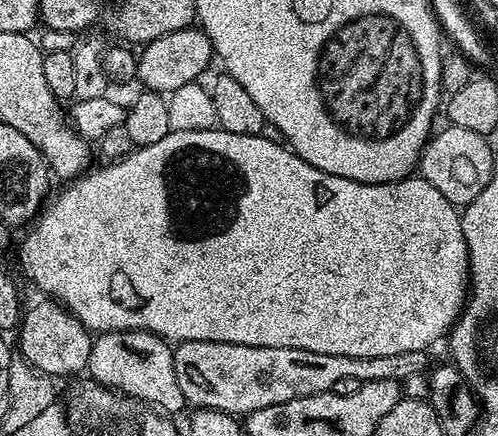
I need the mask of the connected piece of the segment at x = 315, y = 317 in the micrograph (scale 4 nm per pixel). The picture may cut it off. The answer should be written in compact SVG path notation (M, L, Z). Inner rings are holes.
M223 128L208 129L207 131L171 131L159 143L142 145L134 148L133 154L123 157L120 161L102 164L102 169L90 168L80 177L70 180L69 185L57 198L54 196L41 209L39 216L32 222L29 234L21 241L21 269L42 289L42 294L48 295L52 300L69 309L85 325L85 328L94 334L118 333L128 329L142 329L148 333L154 333L164 337L170 343L182 341L214 341L215 343L235 343L243 347L295 347L303 351L319 351L323 355L351 355L352 357L374 357L375 355L403 355L403 351L428 350L437 340L444 338L452 329L454 323L461 316L461 310L465 307L465 299L469 288L469 252L467 243L463 239L461 230L461 213L458 206L453 205L436 187L431 187L427 179L420 175L410 175L392 181L391 183L359 183L351 179L343 179L339 175L327 175L311 163L299 159L292 149L286 147L280 140L272 141L269 135L241 135L232 134Z

